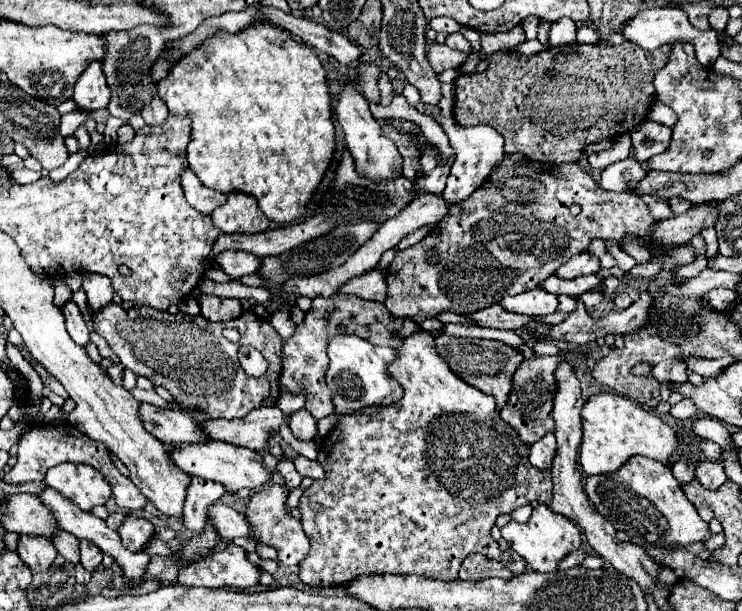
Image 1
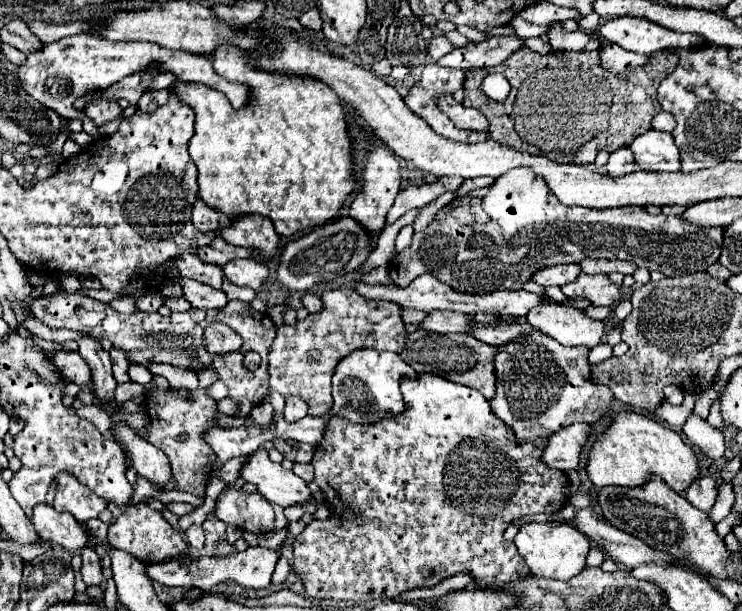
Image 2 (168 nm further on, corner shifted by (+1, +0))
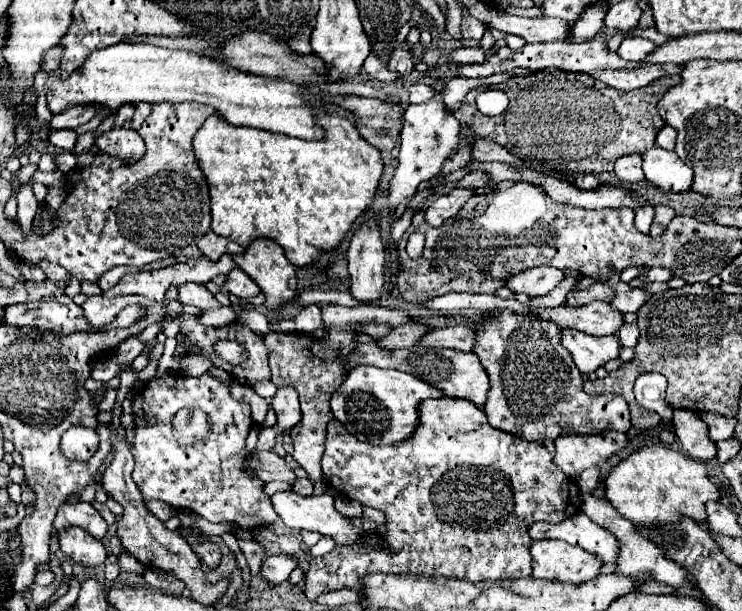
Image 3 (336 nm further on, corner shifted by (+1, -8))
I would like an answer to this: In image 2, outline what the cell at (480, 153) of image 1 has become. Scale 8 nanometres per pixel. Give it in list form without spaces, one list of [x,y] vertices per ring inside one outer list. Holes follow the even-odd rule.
[[[428,64],[424,70],[422,70],[422,78],[420,82],[406,94],[404,102],[406,106],[416,114],[420,116],[436,134],[448,138],[448,140],[454,140],[454,142],[482,142],[482,140],[488,140],[488,136],[484,132],[468,132],[468,130],[460,130],[452,124],[452,120],[448,116],[444,116],[444,112],[440,112],[440,108],[436,108],[436,96],[444,96],[444,92],[452,94],[456,90],[462,88],[462,82],[464,82],[464,72],[462,70],[454,70],[454,68],[442,68],[438,64]]]

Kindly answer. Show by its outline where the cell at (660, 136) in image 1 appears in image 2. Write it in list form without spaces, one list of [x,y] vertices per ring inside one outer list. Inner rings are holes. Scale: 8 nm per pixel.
[[[648,130],[630,144],[636,166],[640,170],[652,172],[678,172],[680,170],[680,152],[674,144],[674,138],[668,132]]]

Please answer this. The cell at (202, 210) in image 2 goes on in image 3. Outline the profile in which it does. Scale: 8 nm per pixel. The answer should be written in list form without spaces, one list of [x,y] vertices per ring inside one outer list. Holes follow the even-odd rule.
[[[206,232],[200,240],[198,240],[198,248],[202,250],[202,254],[206,254],[210,260],[218,260],[222,254],[236,254],[242,252],[244,248],[240,248],[236,242],[224,238],[224,236],[216,236],[214,232]]]

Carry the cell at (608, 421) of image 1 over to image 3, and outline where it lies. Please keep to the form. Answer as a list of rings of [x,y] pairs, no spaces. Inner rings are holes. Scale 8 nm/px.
[[[656,442],[644,444],[642,448],[620,460],[604,478],[604,490],[606,500],[634,526],[666,524],[680,520],[680,516],[704,522],[704,504],[708,500],[720,500],[720,492],[710,482],[706,466],[702,462],[684,456],[680,450]]]

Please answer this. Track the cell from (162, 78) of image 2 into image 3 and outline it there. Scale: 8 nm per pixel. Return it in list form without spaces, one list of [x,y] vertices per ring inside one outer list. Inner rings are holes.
[[[125,104],[117,110],[116,121],[112,128],[120,128],[123,123],[132,118],[136,107],[131,104]]]

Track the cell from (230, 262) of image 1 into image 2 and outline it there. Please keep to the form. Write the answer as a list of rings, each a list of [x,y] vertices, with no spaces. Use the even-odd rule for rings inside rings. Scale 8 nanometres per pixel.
[[[254,258],[230,260],[222,270],[224,270],[224,276],[232,284],[248,286],[248,288],[254,288],[254,290],[258,290],[268,278],[268,268],[260,262],[256,262]]]

